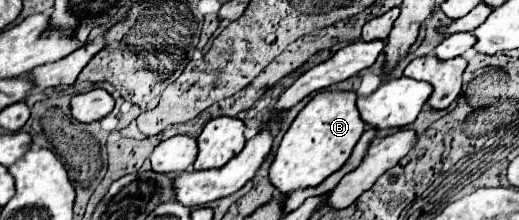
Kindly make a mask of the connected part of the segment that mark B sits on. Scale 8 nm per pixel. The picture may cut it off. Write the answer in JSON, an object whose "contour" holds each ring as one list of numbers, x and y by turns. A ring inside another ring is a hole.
{"contour":[[318,92,294,118,290,128,286,130,276,156,270,164,270,184,282,192,290,194,300,188,312,188,324,182,330,174,340,170,352,148,360,140,364,132,362,118,356,108,354,92]]}

